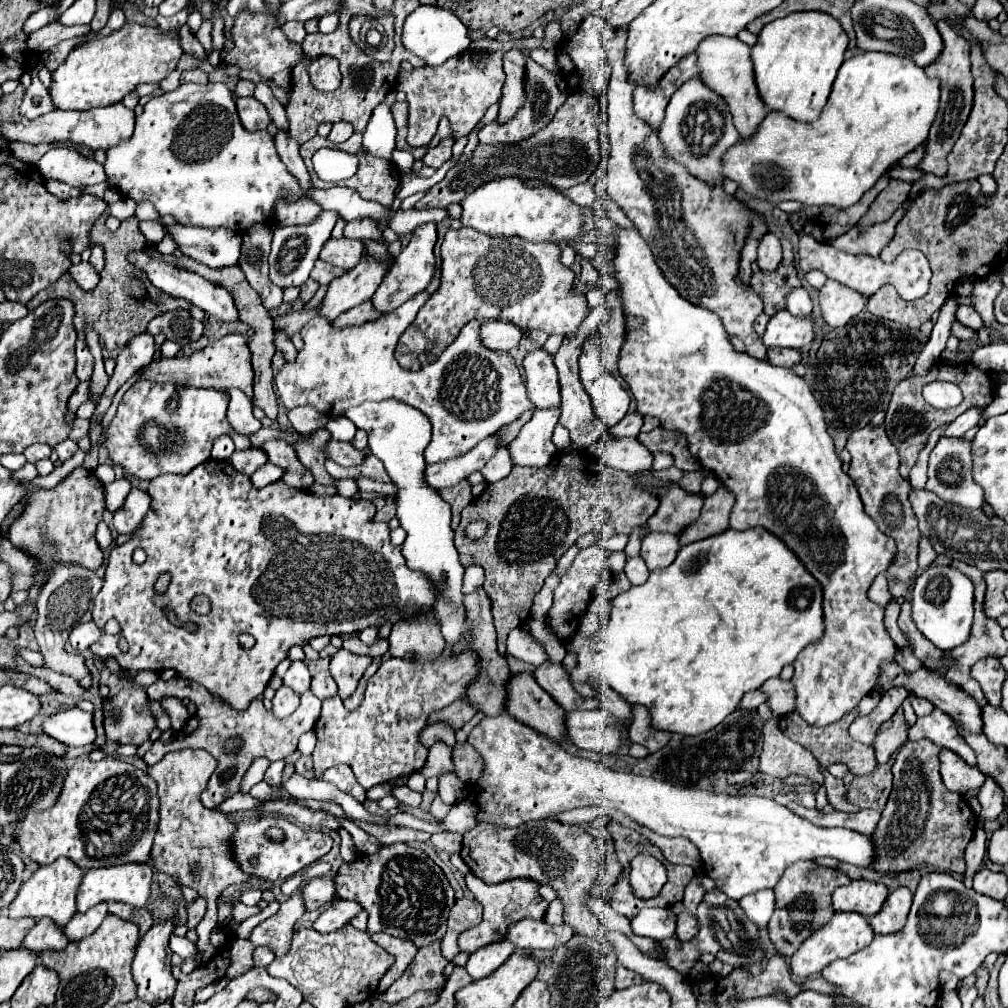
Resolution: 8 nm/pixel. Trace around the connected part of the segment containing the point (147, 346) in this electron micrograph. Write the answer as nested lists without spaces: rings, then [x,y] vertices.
[[[147,332],[141,334],[141,336],[137,336],[137,340],[131,340],[131,342],[123,348],[123,352],[121,352],[119,358],[117,358],[115,372],[113,372],[113,376],[109,378],[109,384],[107,384],[107,388],[103,390],[101,398],[99,398],[91,420],[99,422],[99,420],[103,418],[103,414],[105,414],[107,408],[111,406],[111,400],[113,400],[115,392],[117,392],[139,368],[147,366],[147,364],[151,362],[153,354],[155,354],[155,340],[153,340],[153,336],[149,336]]]

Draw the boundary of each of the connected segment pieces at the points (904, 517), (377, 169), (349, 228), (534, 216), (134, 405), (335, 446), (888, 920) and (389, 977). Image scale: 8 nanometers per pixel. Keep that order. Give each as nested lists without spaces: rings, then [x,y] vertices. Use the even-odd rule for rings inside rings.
[[[865,426],[863,430],[857,430],[853,432],[853,436],[849,436],[849,444],[847,444],[847,450],[851,454],[851,468],[849,468],[849,476],[851,480],[855,482],[857,490],[859,490],[859,496],[863,500],[863,506],[865,506],[865,512],[875,520],[875,524],[879,526],[879,530],[887,536],[891,536],[897,544],[897,556],[895,556],[895,566],[891,566],[887,570],[887,582],[889,582],[889,592],[893,598],[907,598],[911,600],[911,594],[907,594],[909,590],[909,582],[911,578],[915,576],[917,572],[917,542],[919,542],[919,528],[917,528],[917,518],[913,514],[913,508],[911,508],[911,502],[909,502],[909,492],[911,492],[911,486],[905,478],[899,476],[899,456],[897,456],[897,448],[893,448],[893,444],[889,442],[887,434],[885,434],[885,426]]]
[[[361,156],[359,172],[347,180],[347,188],[359,192],[363,200],[373,200],[383,206],[389,206],[399,186],[399,170],[387,164],[389,162],[385,160]]]
[[[370,217],[350,221],[345,227],[345,237],[360,241],[373,240],[383,242],[382,230],[379,224]]]
[[[497,178],[483,184],[461,200],[463,226],[477,228],[489,236],[521,236],[525,240],[575,240],[585,224],[581,208],[555,188],[527,188],[517,178]]]
[[[139,380],[123,394],[117,414],[107,428],[109,436],[107,436],[105,448],[109,450],[109,456],[115,464],[123,466],[129,476],[135,476],[141,480],[151,480],[161,474],[187,474],[197,464],[209,460],[213,440],[223,434],[231,436],[237,451],[251,447],[248,436],[235,432],[229,426],[225,416],[227,404],[229,404],[229,396],[221,390],[191,388],[191,386],[171,384],[171,382],[161,384],[153,380]],[[169,400],[177,402],[175,410],[167,410]],[[149,424],[165,428],[169,432],[163,436],[165,446],[161,450],[151,450],[151,446],[143,438],[143,432]]]
[[[337,440],[329,442],[327,452],[329,452],[329,458],[335,460],[337,464],[341,464],[341,466],[359,466],[369,456],[367,448],[357,450],[349,442],[337,442]]]
[[[899,886],[897,890],[889,892],[883,908],[879,910],[879,914],[875,914],[873,918],[869,918],[869,926],[873,930],[873,934],[893,934],[899,932],[909,916],[909,908],[911,908],[911,892],[903,886]]]
[[[381,932],[373,934],[371,940],[375,944],[379,944],[385,952],[389,952],[395,958],[393,966],[385,972],[385,976],[381,978],[379,988],[377,988],[379,992],[385,992],[399,976],[403,976],[403,972],[407,970],[407,966],[413,962],[413,958],[417,954],[417,948],[415,948],[415,944],[409,944],[407,940],[399,940],[399,938],[393,938],[389,934],[381,934]]]

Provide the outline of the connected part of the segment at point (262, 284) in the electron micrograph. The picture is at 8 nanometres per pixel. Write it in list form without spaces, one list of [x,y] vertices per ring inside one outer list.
[[[269,222],[253,224],[243,234],[241,244],[241,256],[239,256],[239,268],[243,270],[247,282],[257,290],[257,294],[263,300],[263,306],[267,310],[277,308],[283,302],[283,290],[279,286],[273,286],[269,280],[269,252],[271,252],[271,240],[273,240],[275,226]]]

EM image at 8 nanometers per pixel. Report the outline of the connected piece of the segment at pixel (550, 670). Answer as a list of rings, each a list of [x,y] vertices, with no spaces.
[[[545,662],[535,670],[537,684],[563,708],[563,710],[595,710],[599,706],[593,698],[581,698],[571,682],[567,680],[567,670],[563,664]]]

